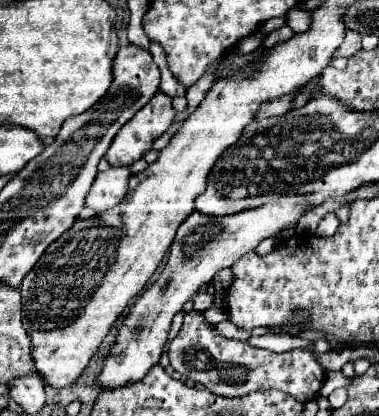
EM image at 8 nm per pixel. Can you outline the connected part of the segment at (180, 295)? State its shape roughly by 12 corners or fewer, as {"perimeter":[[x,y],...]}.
{"perimeter":[[301,195],[227,217],[191,213],[159,277],[117,325],[95,383],[141,381],[177,311],[265,237]]}

